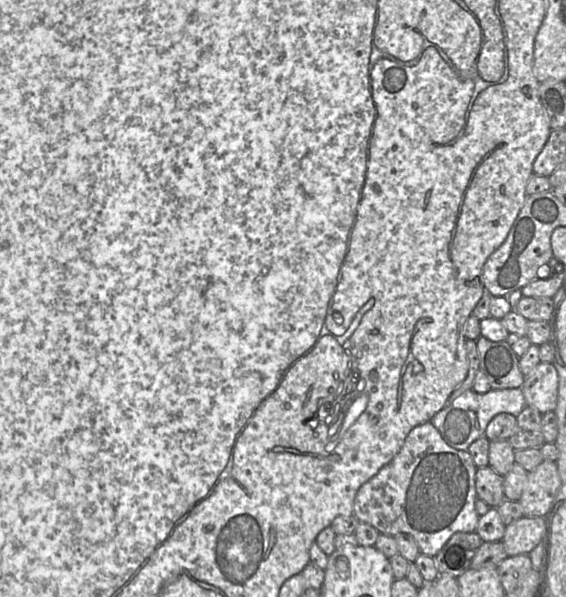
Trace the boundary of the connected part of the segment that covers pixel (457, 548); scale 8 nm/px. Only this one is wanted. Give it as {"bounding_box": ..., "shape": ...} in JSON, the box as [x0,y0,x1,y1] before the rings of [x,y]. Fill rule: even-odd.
{"bounding_box":[433,532,484,578],"shape":[[[457,532],[433,557],[439,575],[458,578],[472,563],[477,549],[484,541],[475,532]]]}

